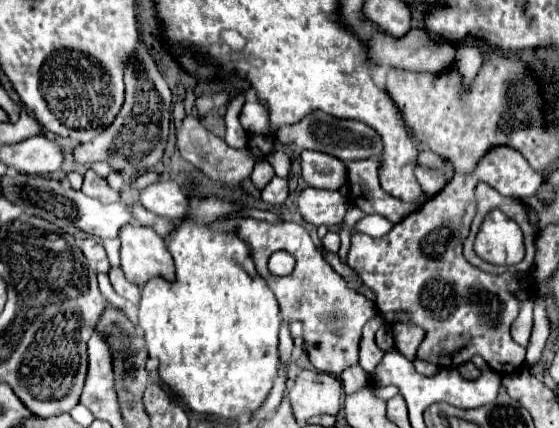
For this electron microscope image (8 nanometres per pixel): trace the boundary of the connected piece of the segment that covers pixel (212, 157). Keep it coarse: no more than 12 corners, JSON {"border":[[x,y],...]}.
{"border":[[186,114],[178,128],[182,158],[206,176],[240,184],[256,158],[230,148]]}

